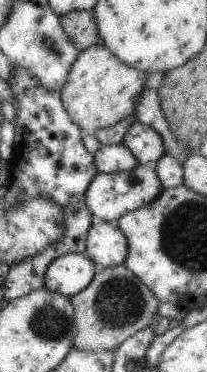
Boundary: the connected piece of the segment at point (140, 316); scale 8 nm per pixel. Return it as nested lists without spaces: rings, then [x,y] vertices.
[[[125,264],[115,265],[112,267],[98,268],[94,279],[90,285],[79,291],[76,295],[71,297],[75,309],[76,335],[74,335],[74,349],[81,349],[82,351],[94,352],[96,351],[114,351],[119,345],[122,345],[134,333],[142,331],[144,327],[150,325],[150,321],[154,315],[157,315],[157,307],[159,301],[155,298],[152,290],[142,283],[134,273],[132,273]]]

